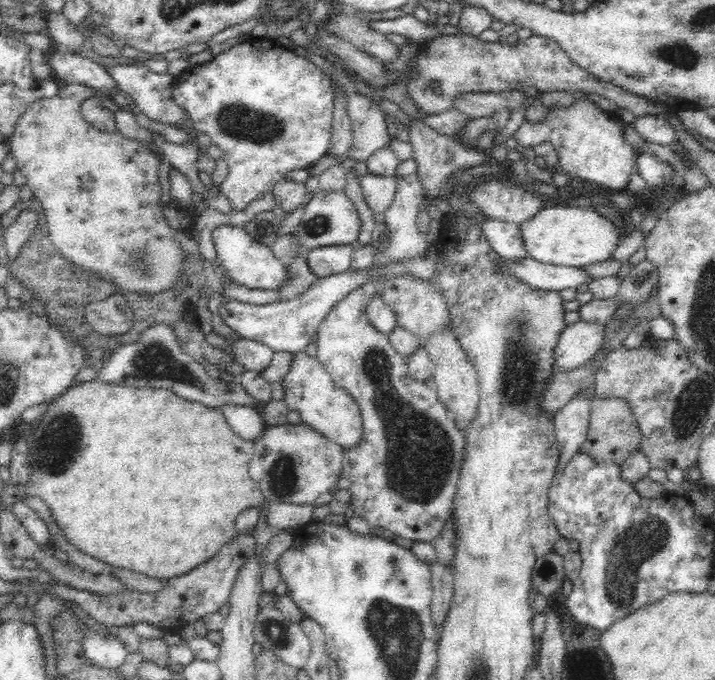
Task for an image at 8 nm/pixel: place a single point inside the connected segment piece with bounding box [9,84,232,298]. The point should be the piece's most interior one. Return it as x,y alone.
99,190

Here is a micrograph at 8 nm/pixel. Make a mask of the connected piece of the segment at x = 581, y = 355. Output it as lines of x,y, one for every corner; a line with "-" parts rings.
576,322
559,335
554,354
554,372
569,371
593,359
605,340
606,324

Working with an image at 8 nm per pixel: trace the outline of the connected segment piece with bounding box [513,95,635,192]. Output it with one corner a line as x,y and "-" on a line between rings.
576,96
576,100
567,107
552,107
543,120
531,122
525,120
513,135
516,141
525,147
534,147
542,142
550,142
557,152
560,171
570,177
587,180
601,188
625,192
630,175
635,170
633,148
624,138
623,121
613,112
598,107
592,96

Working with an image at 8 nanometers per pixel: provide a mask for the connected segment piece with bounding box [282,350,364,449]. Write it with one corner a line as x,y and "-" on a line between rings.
305,350
294,354
290,370
282,378
283,400
288,409
300,413
301,423
308,424
343,449
358,446
358,440
364,432
359,405
343,388
334,384
317,356
309,356

